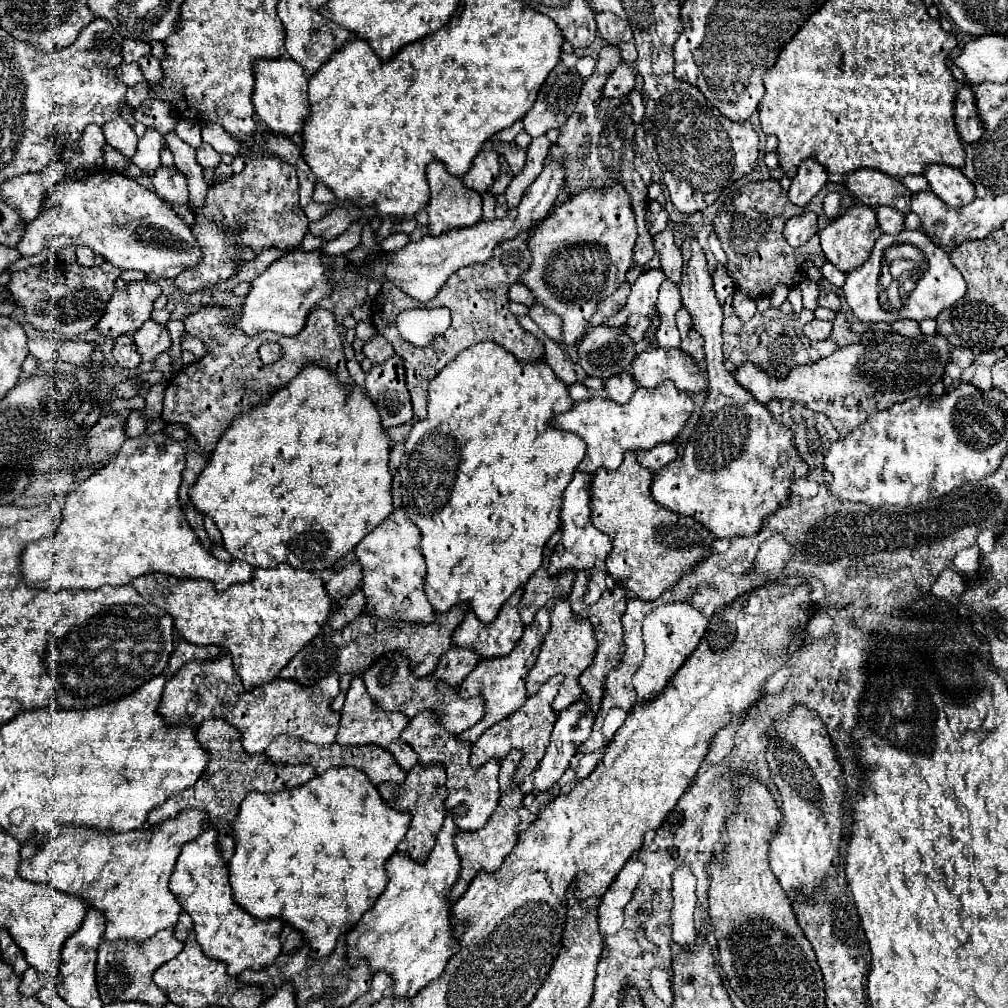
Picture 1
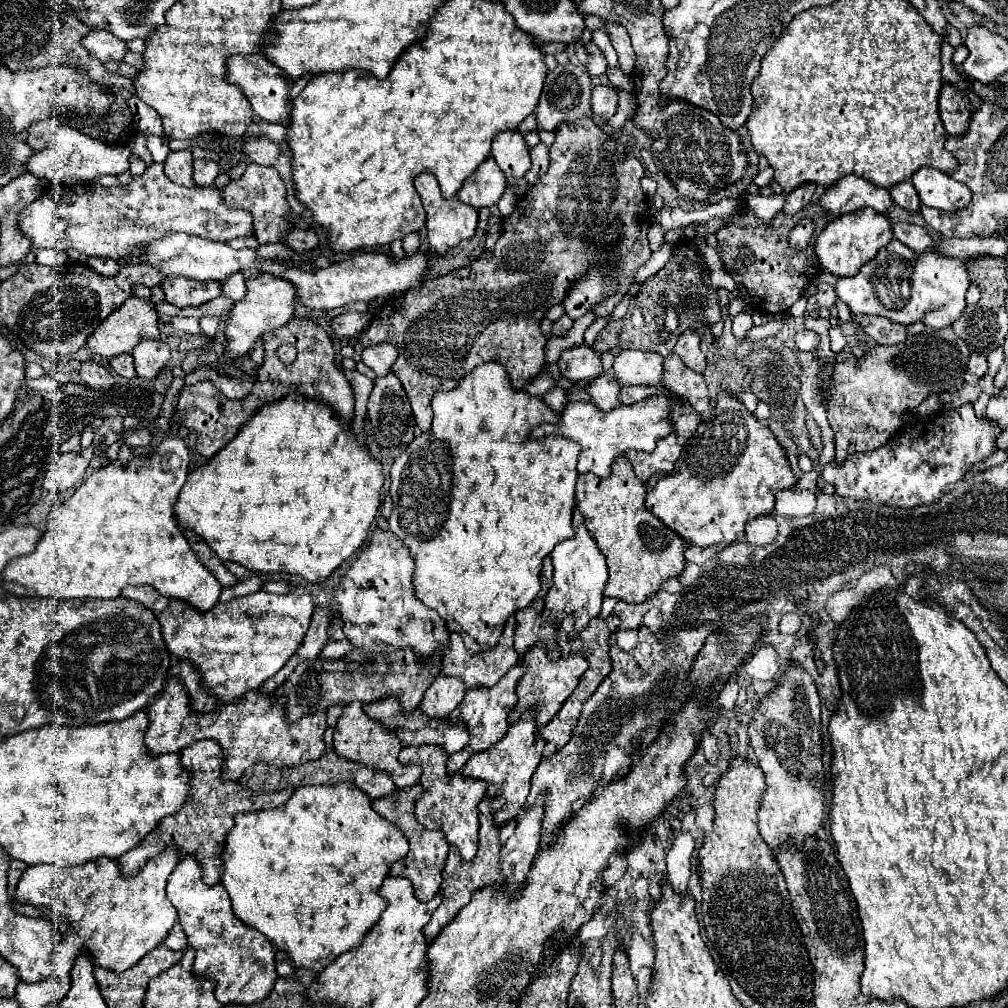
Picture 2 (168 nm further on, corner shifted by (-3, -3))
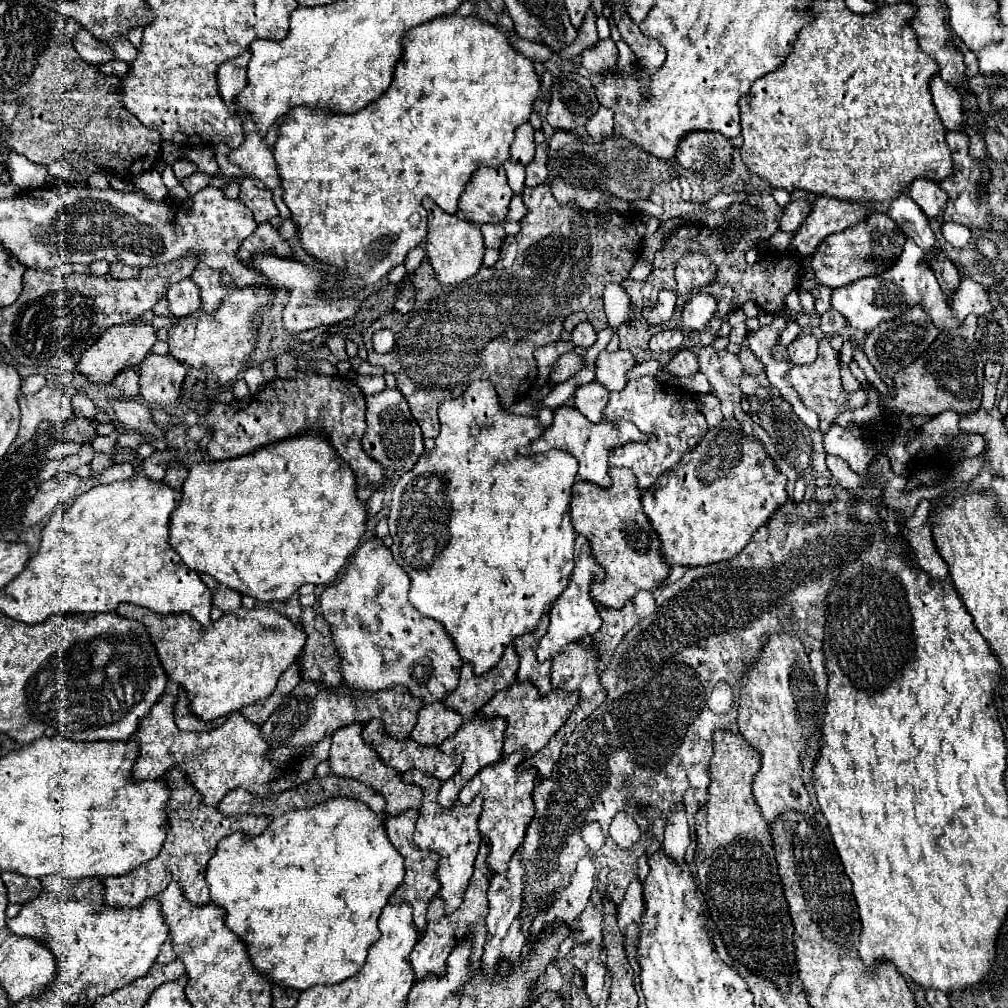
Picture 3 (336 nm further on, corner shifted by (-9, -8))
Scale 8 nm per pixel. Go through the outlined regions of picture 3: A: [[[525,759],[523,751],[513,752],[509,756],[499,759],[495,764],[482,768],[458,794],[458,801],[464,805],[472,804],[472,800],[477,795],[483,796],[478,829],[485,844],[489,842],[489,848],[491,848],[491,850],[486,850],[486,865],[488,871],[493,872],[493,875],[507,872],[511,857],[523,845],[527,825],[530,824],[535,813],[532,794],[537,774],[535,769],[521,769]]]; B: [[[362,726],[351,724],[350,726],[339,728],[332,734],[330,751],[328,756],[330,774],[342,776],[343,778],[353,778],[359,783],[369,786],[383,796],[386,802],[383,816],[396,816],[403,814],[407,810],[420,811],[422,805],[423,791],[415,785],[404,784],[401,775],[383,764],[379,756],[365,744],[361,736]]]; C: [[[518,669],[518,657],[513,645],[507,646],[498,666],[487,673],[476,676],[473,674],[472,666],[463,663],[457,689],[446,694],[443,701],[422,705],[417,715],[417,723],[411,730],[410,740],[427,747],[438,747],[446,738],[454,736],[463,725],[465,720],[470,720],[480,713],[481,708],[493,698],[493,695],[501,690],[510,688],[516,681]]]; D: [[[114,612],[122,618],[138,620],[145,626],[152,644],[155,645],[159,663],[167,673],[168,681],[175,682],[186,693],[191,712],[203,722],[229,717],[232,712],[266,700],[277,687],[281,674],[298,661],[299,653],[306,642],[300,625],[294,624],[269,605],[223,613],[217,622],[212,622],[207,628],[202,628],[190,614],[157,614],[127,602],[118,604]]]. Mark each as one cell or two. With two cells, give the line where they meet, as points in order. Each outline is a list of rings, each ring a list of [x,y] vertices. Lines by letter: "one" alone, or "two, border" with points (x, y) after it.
A: one
B: one
C: two, border (441, 701), (456, 711), (464, 720)
D: one

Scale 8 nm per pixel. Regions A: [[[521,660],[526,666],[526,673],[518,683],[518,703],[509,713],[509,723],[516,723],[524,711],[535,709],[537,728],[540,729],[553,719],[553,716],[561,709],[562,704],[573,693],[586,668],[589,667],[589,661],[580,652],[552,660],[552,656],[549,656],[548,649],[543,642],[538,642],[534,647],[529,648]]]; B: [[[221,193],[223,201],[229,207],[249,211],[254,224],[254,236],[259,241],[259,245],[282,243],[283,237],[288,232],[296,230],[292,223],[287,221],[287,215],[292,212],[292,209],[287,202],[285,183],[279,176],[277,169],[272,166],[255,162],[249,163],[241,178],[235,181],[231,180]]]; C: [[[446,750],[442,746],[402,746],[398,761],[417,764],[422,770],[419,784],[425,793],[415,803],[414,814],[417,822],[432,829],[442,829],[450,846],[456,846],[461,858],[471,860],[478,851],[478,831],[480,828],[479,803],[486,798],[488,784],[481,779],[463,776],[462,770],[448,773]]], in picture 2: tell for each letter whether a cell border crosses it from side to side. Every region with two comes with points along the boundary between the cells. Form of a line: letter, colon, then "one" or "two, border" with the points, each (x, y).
A: one
B: one
C: one

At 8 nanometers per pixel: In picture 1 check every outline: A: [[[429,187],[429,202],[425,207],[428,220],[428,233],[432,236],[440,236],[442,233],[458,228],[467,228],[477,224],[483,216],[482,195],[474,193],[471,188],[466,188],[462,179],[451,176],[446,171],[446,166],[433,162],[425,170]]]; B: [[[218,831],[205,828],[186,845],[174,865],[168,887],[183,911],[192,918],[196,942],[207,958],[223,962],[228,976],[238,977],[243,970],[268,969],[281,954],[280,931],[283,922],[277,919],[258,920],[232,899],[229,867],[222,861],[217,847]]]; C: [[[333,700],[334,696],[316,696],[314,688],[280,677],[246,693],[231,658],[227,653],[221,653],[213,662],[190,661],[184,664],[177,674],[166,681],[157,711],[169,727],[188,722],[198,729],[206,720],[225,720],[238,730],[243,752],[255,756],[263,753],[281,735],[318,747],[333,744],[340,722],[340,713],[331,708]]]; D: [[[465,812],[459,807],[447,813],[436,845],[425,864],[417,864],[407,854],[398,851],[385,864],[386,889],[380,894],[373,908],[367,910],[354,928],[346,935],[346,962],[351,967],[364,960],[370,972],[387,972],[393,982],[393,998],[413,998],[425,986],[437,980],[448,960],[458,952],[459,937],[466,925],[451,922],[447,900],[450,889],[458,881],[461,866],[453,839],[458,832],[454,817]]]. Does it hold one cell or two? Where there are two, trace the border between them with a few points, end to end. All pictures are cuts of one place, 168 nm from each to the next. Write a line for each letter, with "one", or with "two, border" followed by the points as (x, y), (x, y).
A: one
B: one
C: one
D: one

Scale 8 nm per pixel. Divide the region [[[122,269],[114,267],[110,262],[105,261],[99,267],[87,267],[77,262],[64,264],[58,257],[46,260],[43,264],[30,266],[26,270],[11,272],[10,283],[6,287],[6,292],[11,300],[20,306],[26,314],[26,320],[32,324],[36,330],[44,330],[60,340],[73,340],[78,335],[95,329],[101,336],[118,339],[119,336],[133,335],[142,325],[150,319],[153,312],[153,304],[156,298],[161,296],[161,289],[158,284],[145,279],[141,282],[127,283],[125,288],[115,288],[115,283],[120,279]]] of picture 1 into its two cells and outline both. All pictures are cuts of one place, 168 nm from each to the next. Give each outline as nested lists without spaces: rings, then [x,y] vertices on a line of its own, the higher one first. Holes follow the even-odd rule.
[[[57,257],[46,260],[43,264],[30,266],[26,270],[11,272],[6,292],[11,300],[24,310],[26,320],[36,330],[44,330],[67,341],[95,329],[117,290],[115,283],[121,274],[122,269],[114,267],[108,261],[99,267],[87,267],[80,265],[78,261],[64,264]]]
[[[145,279],[141,282],[127,283],[125,288],[117,289],[105,314],[96,323],[95,330],[101,336],[118,339],[119,336],[133,335],[150,319],[153,304],[161,296],[158,284]]]

